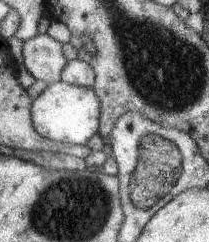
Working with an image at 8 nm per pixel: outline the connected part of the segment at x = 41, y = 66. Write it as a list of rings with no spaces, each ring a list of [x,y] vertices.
[[[46,34],[34,35],[22,43],[23,64],[36,80],[46,83],[60,80],[60,73],[68,59],[64,55],[64,45]]]

